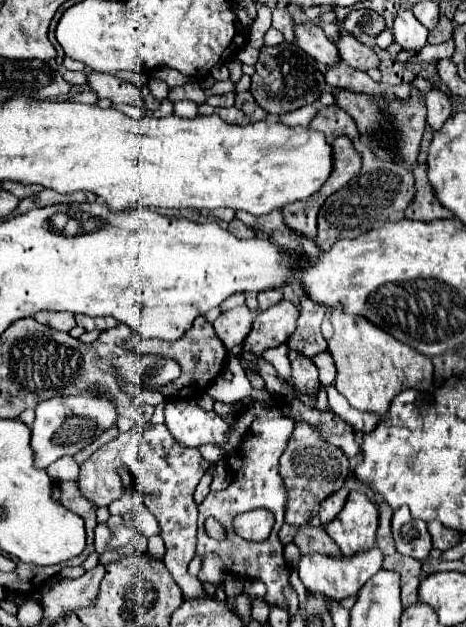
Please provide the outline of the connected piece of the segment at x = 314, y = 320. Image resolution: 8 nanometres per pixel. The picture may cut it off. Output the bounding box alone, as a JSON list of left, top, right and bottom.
[287,295,327,357]

